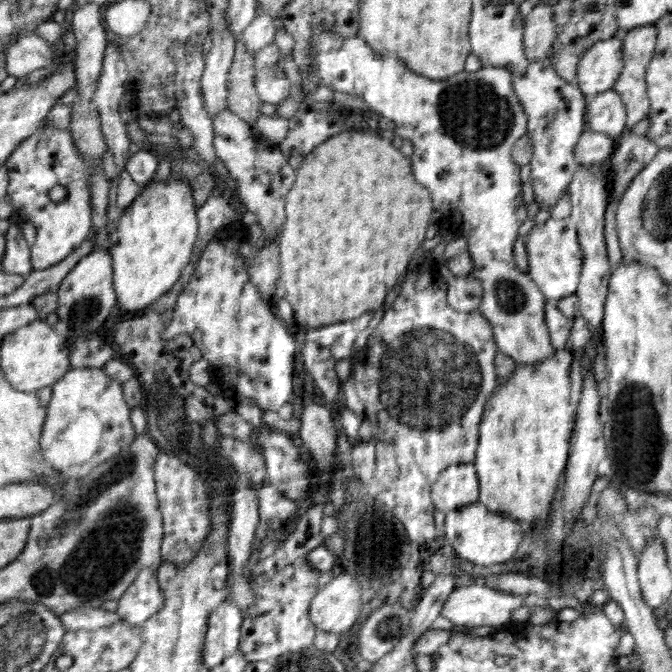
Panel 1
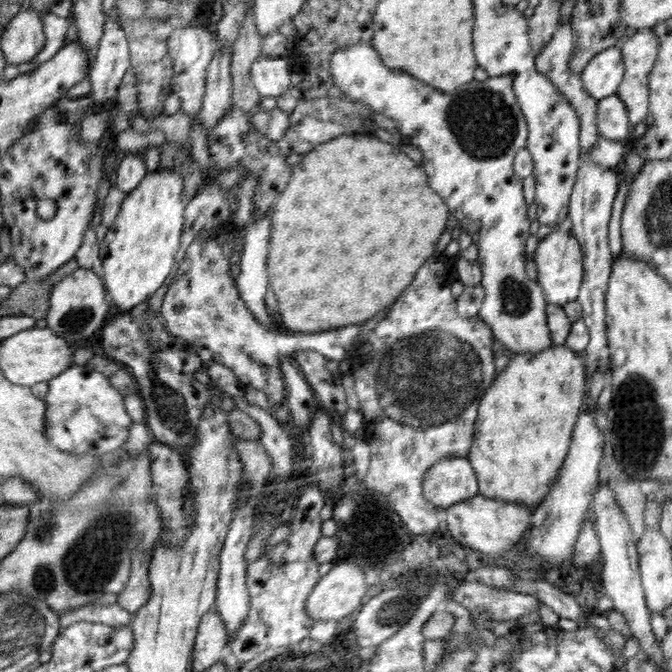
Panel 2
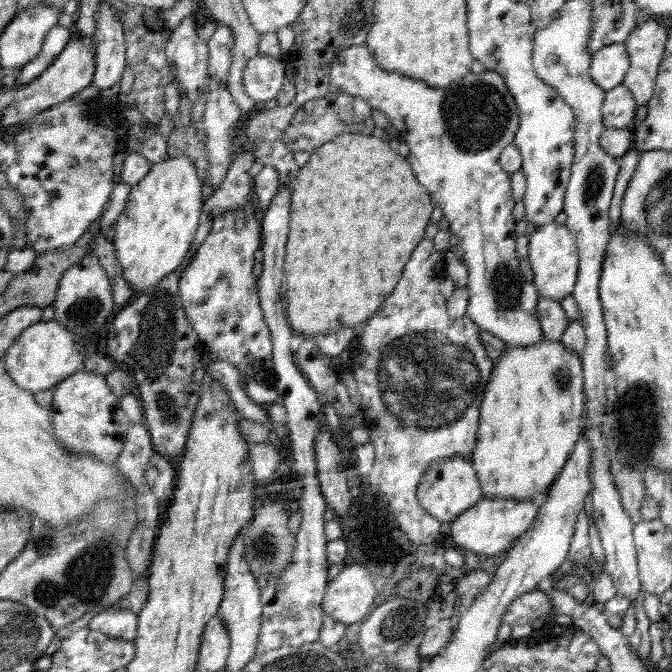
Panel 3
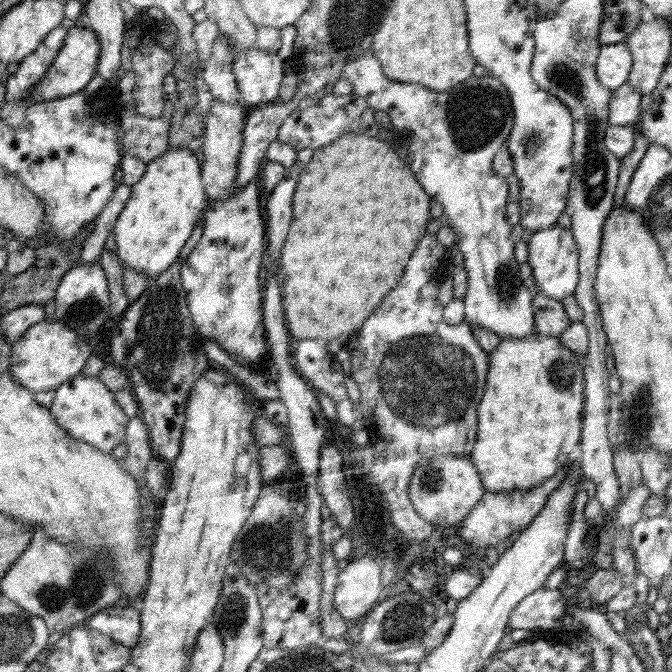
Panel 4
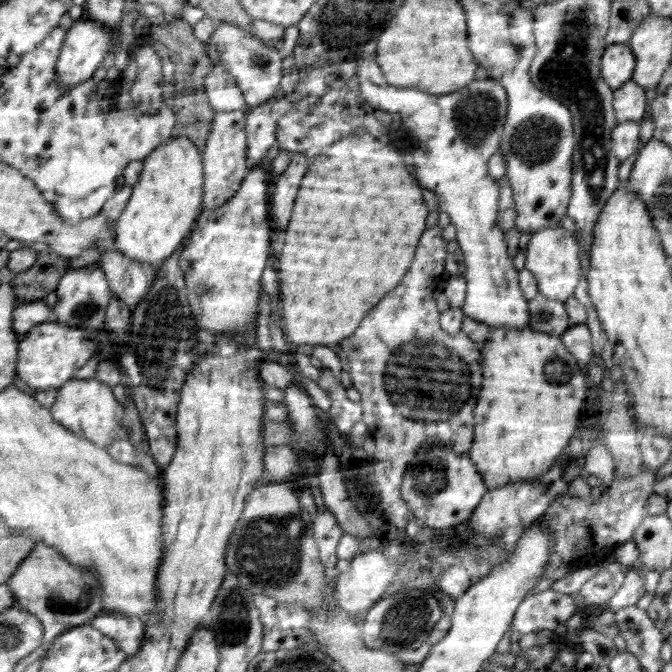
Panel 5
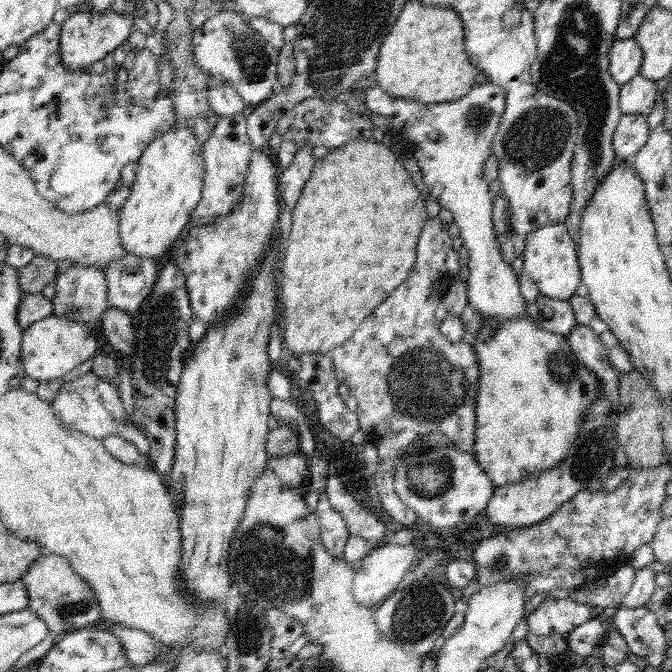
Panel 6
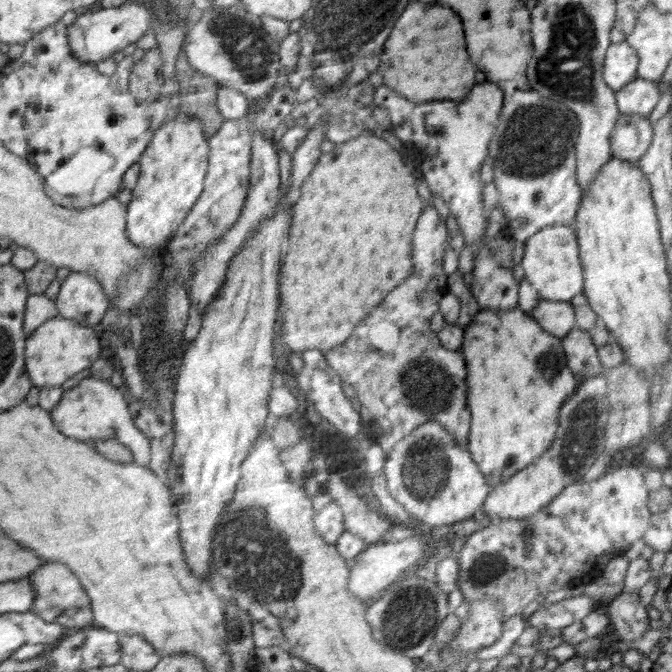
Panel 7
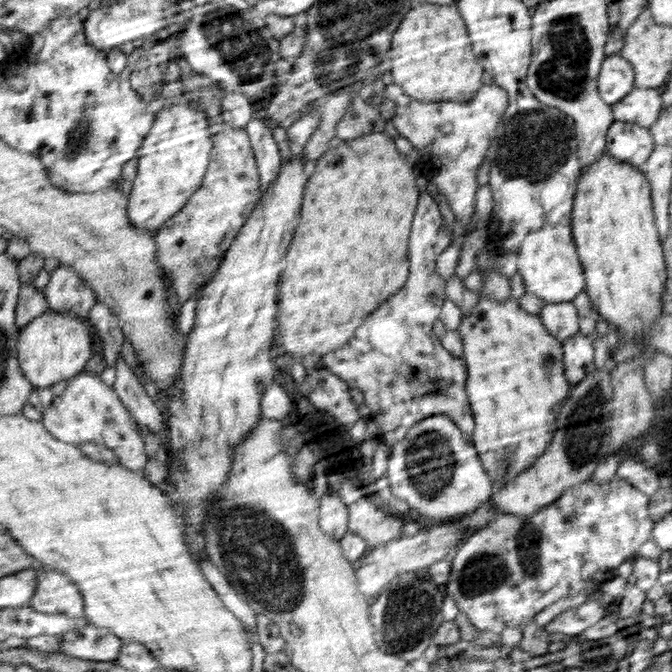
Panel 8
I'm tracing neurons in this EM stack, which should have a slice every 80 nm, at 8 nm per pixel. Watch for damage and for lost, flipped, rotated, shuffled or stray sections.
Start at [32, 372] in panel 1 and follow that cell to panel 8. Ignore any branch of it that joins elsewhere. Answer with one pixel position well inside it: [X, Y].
[56, 348]

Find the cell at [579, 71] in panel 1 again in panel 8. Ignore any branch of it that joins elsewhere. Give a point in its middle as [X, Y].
[616, 81]

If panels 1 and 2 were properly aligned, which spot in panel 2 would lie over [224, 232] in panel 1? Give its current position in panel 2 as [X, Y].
[205, 239]

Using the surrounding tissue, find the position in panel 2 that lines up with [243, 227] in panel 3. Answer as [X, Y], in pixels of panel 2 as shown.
[224, 233]

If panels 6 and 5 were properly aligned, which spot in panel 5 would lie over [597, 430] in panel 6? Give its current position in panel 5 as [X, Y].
[580, 429]

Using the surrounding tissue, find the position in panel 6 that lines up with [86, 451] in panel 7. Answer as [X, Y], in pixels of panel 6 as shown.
[87, 446]

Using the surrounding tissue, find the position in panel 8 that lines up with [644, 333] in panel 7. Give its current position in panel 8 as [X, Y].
[643, 336]

